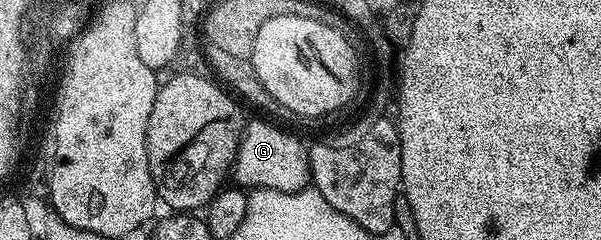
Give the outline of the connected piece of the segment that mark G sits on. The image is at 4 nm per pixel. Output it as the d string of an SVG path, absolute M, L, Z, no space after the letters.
M248 120L244 124L243 134L239 140L239 150L235 156L233 166L234 184L247 191L252 189L272 189L273 191L281 191L282 193L296 193L297 191L308 188L311 185L311 164L309 163L308 146L306 144L303 146L293 134L286 133L283 130L286 128L280 127L270 120L262 120Z

